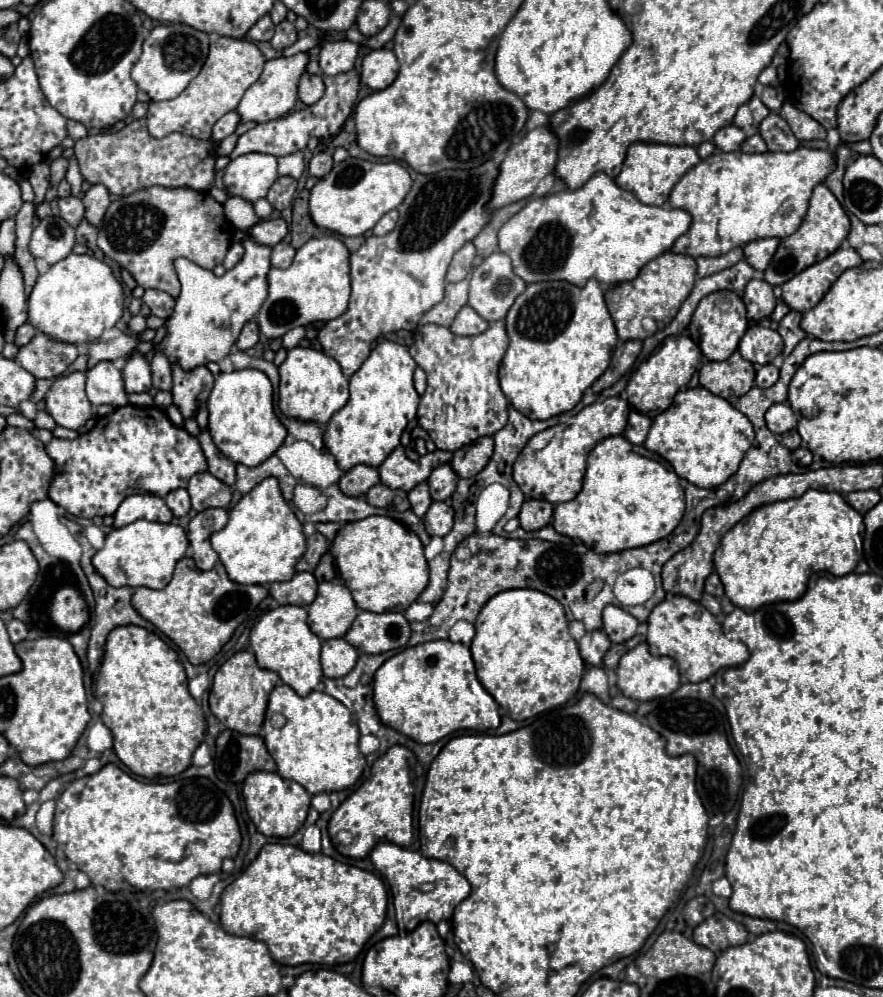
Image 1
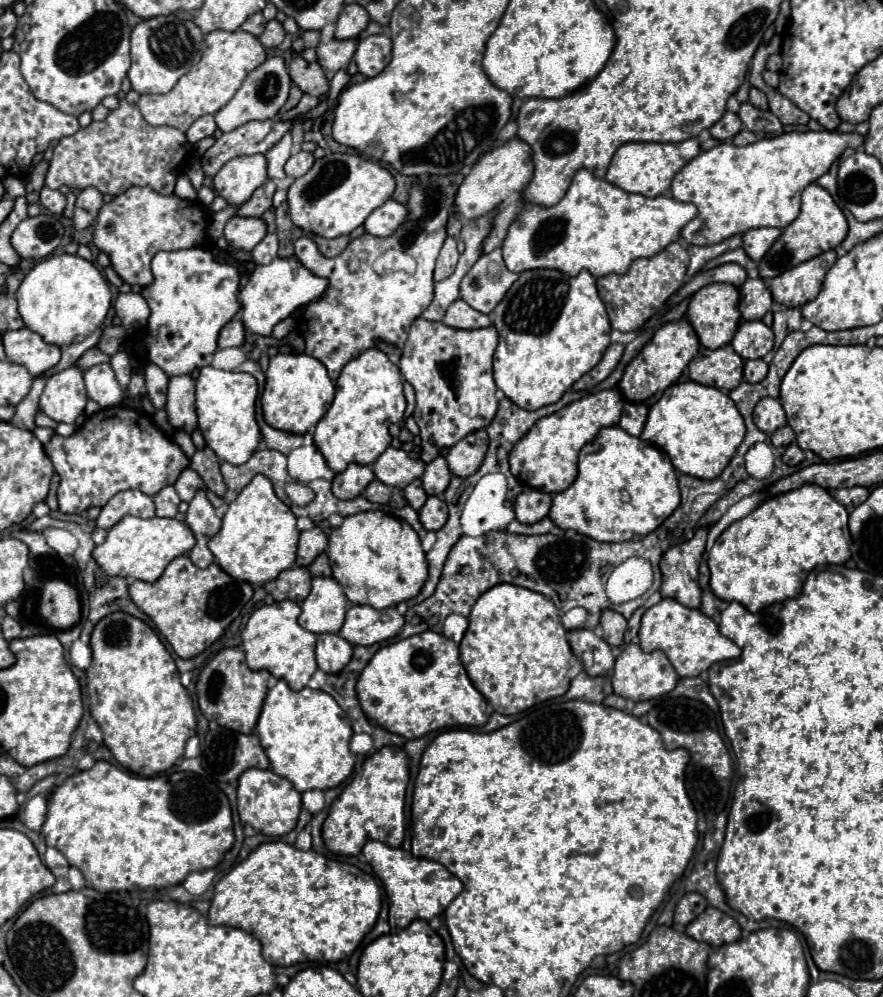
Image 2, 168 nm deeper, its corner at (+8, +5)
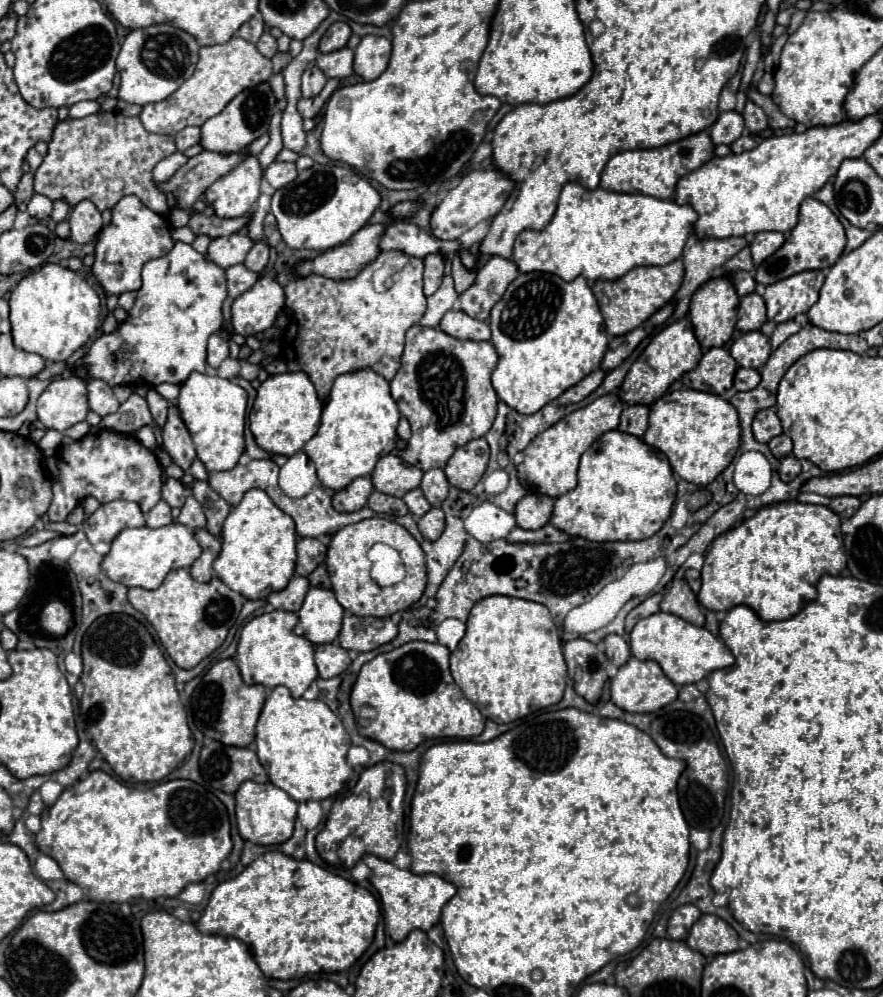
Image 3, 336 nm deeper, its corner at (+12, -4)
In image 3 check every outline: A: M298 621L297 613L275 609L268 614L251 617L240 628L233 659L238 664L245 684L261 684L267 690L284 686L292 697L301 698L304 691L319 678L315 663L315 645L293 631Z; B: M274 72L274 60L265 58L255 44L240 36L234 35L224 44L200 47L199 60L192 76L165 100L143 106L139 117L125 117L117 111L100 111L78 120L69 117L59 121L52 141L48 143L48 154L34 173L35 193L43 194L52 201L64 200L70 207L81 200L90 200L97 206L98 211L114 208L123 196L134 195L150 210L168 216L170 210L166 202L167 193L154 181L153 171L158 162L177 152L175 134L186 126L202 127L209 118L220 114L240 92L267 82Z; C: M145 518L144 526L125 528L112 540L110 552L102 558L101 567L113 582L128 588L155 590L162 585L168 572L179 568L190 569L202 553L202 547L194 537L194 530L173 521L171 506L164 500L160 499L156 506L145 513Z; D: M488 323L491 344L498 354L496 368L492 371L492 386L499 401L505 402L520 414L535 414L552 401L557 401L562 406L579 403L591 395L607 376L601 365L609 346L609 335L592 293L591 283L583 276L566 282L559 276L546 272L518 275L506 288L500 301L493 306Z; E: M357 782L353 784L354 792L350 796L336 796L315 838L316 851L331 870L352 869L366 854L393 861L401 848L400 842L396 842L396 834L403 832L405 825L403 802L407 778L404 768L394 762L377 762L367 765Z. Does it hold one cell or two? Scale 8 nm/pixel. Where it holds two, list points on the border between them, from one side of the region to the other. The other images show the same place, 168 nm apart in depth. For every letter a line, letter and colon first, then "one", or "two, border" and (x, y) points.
A: one
B: two, border (139, 117), (140, 123), (146, 130), (153, 133), (174, 135)
C: two, border (173, 521), (161, 527), (145, 525)
D: two, border (600, 367), (593, 369), (574, 385), (568, 387), (557, 400)
E: one

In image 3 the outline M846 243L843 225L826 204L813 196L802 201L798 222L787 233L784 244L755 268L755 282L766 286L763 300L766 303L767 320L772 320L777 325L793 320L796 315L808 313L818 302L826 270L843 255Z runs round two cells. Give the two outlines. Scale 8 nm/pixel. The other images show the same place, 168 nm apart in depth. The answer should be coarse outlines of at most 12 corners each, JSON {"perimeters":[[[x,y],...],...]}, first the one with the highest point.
{"perimeters":[[[816,197],[800,204],[784,244],[755,268],[769,286],[829,270],[846,247],[838,217]],[[806,270],[766,286],[767,320],[806,314],[826,271]]]}

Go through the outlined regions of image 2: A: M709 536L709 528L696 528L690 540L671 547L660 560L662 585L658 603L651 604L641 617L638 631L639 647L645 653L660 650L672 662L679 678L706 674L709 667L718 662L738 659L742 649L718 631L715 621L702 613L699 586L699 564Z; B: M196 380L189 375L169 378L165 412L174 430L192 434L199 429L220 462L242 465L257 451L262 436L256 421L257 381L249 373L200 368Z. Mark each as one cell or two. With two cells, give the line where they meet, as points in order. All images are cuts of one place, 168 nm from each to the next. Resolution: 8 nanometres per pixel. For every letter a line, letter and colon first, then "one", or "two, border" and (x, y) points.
A: two, border (660, 598), (675, 598), (689, 608), (698, 608)
B: two, border (195, 380), (194, 405), (197, 428)

